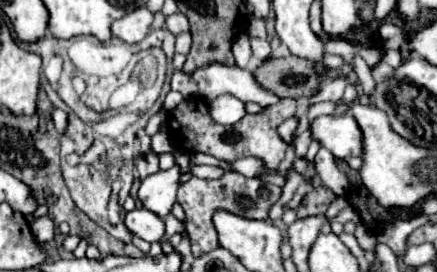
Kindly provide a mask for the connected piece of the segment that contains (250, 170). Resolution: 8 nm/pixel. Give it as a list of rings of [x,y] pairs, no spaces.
[[[242,158],[242,160],[236,160],[232,166],[234,166],[236,172],[240,172],[240,174],[244,174],[248,178],[254,178],[260,172],[266,170],[258,158]]]

